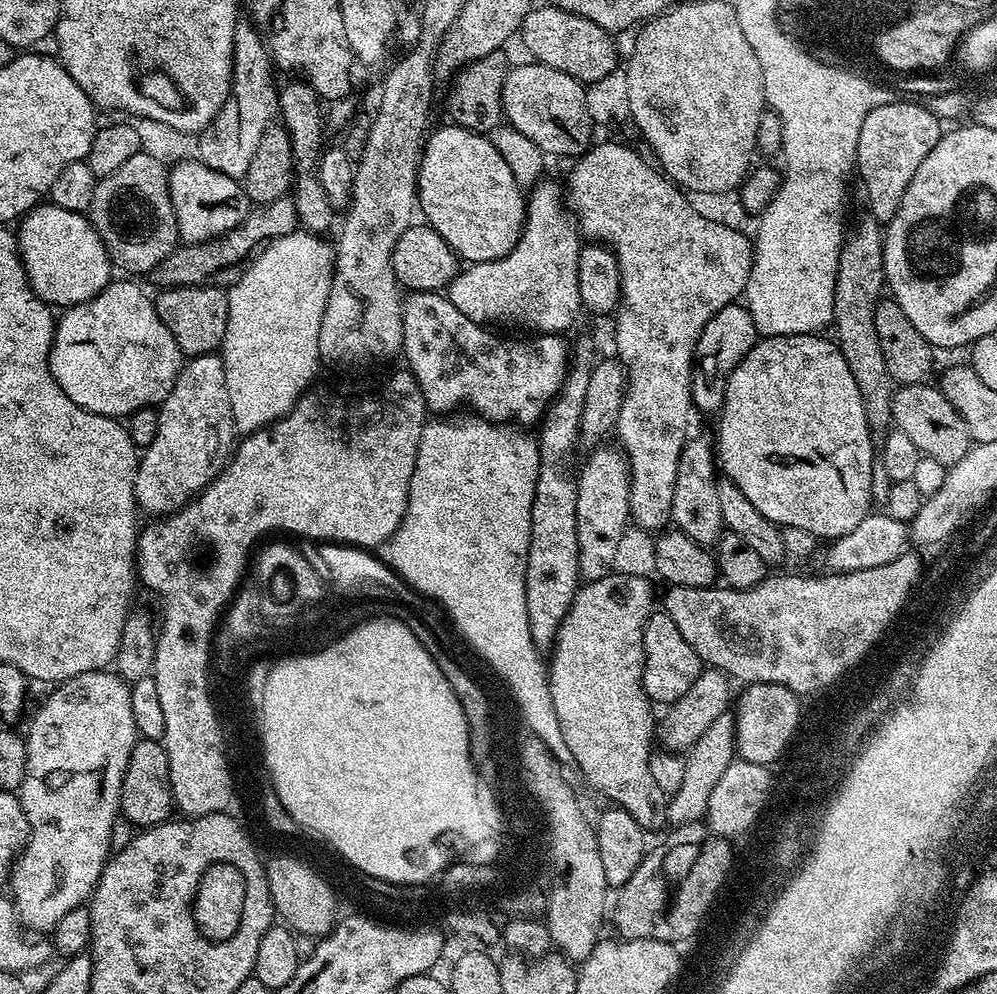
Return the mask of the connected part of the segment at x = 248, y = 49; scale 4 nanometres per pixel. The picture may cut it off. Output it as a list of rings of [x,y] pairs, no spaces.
[[[241,23],[234,30],[231,93],[211,124],[198,136],[200,163],[210,166],[210,170],[237,178],[244,177],[250,170],[250,158],[254,158],[254,150],[258,150],[258,142],[262,142],[262,134],[273,127],[280,107],[277,73],[268,55],[268,45],[265,37],[249,24]]]

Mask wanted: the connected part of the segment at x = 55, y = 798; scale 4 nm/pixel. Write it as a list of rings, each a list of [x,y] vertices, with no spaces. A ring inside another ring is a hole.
[[[115,671],[78,674],[53,688],[56,689],[33,714],[32,725],[26,731],[26,774],[18,795],[30,835],[12,865],[10,877],[10,899],[16,905],[16,915],[32,934],[51,933],[64,915],[81,907],[95,890],[110,859],[110,830],[118,819],[124,772],[138,739],[134,710],[130,710],[132,689]]]

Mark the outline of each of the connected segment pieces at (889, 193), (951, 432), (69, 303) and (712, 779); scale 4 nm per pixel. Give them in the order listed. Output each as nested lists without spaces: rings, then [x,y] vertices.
[[[899,100],[878,106],[878,110],[870,110],[870,114],[866,114],[866,122],[862,122],[862,131],[858,133],[855,167],[858,172],[860,168],[860,180],[872,207],[871,219],[879,221],[882,226],[887,226],[894,214],[898,214],[898,206],[902,206],[910,178],[914,178],[918,166],[922,166],[926,154],[934,150],[942,135],[940,118],[924,109],[919,102],[911,104],[908,100]]]
[[[935,383],[901,384],[892,393],[892,424],[918,446],[921,457],[945,466],[957,464],[974,443],[966,422]]]
[[[41,202],[19,221],[18,227],[18,247],[20,261],[24,263],[24,273],[28,275],[28,284],[36,297],[45,304],[60,310],[72,308],[76,304],[93,300],[106,285],[112,283],[114,265],[102,238],[92,227],[91,219],[85,213],[62,210],[62,206],[57,204]]]
[[[725,712],[716,718],[706,728],[702,738],[698,738],[689,748],[683,761],[682,782],[668,801],[666,818],[671,825],[697,823],[705,817],[712,788],[735,759],[735,736],[735,717]]]

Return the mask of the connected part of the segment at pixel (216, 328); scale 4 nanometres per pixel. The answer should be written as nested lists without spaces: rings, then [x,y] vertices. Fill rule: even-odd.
[[[203,284],[185,288],[166,288],[157,293],[154,303],[158,318],[162,318],[170,334],[174,334],[174,342],[178,342],[185,357],[207,356],[215,353],[223,345],[228,321],[228,293],[223,287]]]

